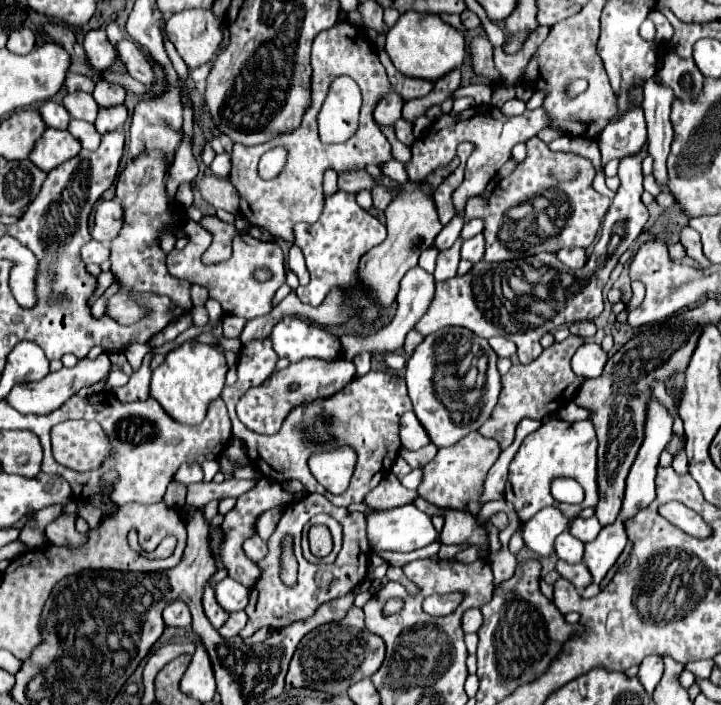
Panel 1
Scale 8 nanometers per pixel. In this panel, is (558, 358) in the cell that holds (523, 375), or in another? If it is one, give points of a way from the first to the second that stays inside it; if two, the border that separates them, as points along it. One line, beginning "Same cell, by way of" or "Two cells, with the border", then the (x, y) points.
Same cell, by way of (527, 371), (545, 362)

